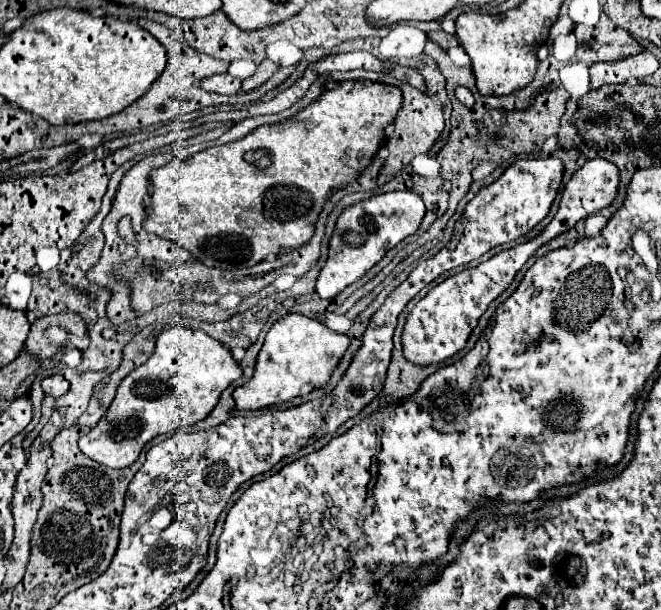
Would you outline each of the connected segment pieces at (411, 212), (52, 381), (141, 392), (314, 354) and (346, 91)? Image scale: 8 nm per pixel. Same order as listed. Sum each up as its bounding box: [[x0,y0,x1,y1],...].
[[317,190,425,300],[41,374,69,398],[79,326,241,468],[233,314,349,410],[143,80,403,270]]

